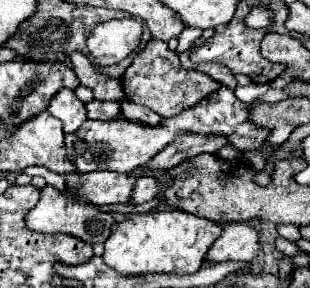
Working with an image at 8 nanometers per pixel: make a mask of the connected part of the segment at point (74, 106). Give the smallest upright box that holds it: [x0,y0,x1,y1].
[48,89,88,133]

